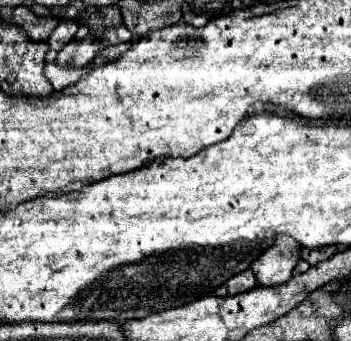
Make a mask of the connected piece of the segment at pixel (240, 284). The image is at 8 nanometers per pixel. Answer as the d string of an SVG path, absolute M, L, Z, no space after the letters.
M247 269L245 273L237 273L235 277L231 277L225 287L229 289L229 295L235 295L235 293L243 293L247 289L253 289L257 285L255 281L255 275L251 273L251 269Z

